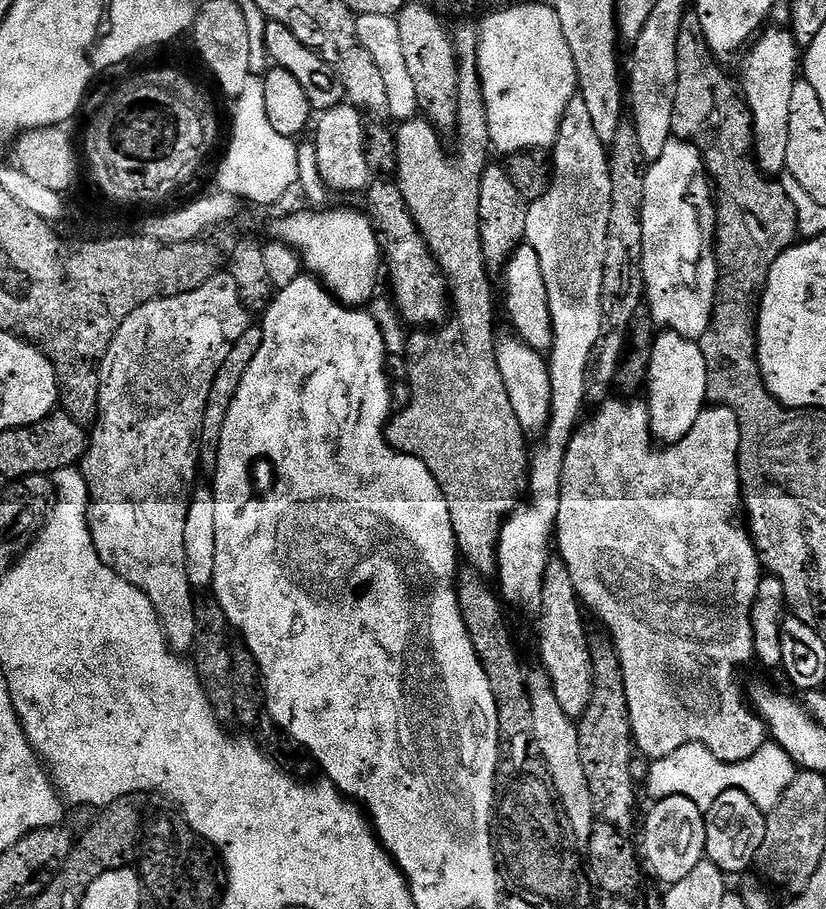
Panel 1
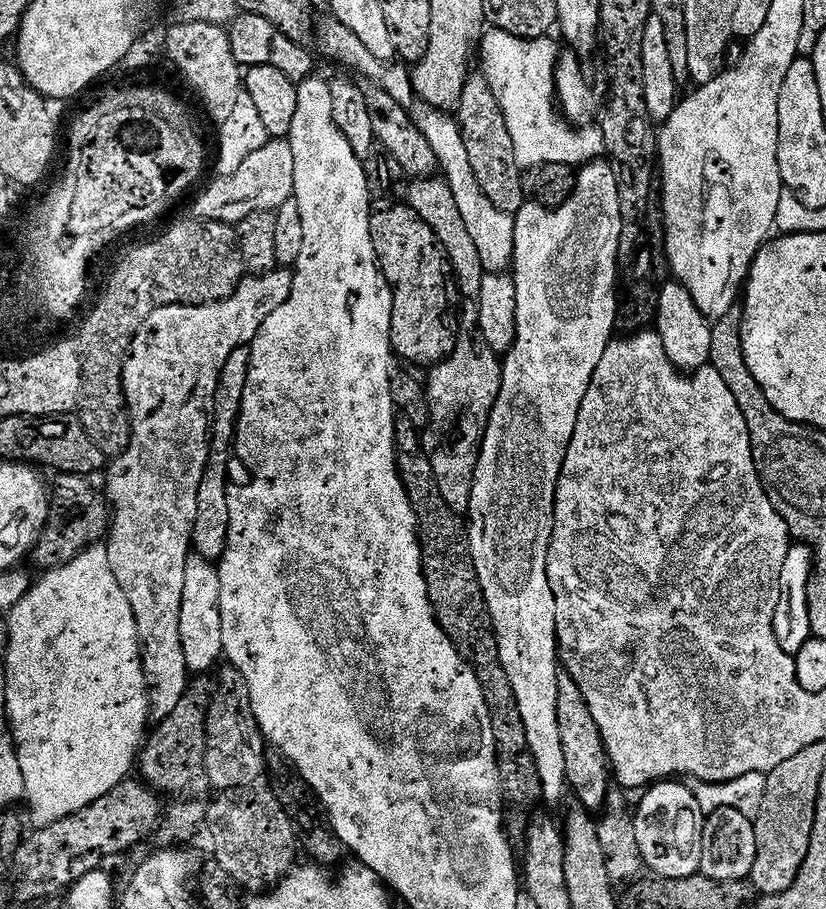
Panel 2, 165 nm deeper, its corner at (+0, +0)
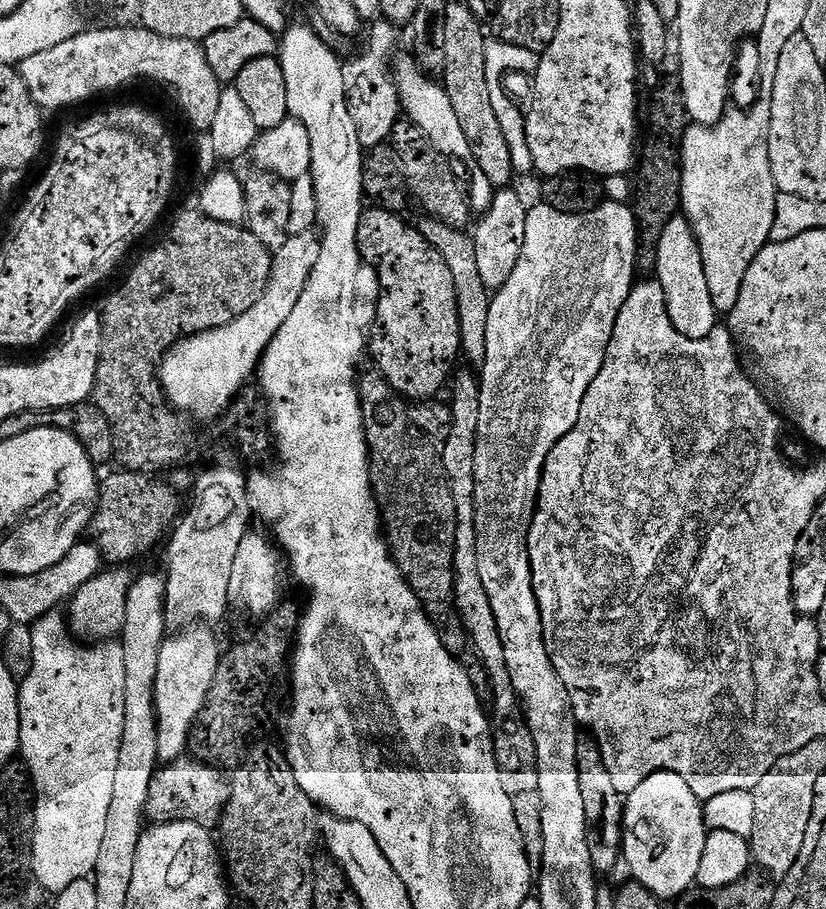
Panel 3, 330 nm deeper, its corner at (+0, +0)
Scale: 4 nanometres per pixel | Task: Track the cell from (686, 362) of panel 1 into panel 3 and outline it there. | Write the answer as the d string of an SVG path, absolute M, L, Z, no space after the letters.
M674 218L662 230L662 238L654 253L656 259L655 279L659 280L666 294L666 306L670 314L670 322L686 338L706 338L706 334L718 327L718 313L710 298L710 286L706 286L706 270L702 262L702 250L698 246L696 236L687 221Z

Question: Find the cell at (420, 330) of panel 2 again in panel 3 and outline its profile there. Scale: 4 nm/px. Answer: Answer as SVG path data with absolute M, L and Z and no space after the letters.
M375 206L361 211L358 242L360 256L366 264L371 264L376 269L376 277L380 279L380 303L376 305L378 323L370 333L371 359L376 362L396 393L415 402L439 397L440 391L445 384L447 387L457 367L456 360L459 361L462 354L461 322L458 314L460 300L454 290L454 278L442 254L438 254L438 250L434 250L434 246L426 242L419 227L412 225L411 228L404 218L403 215Z

